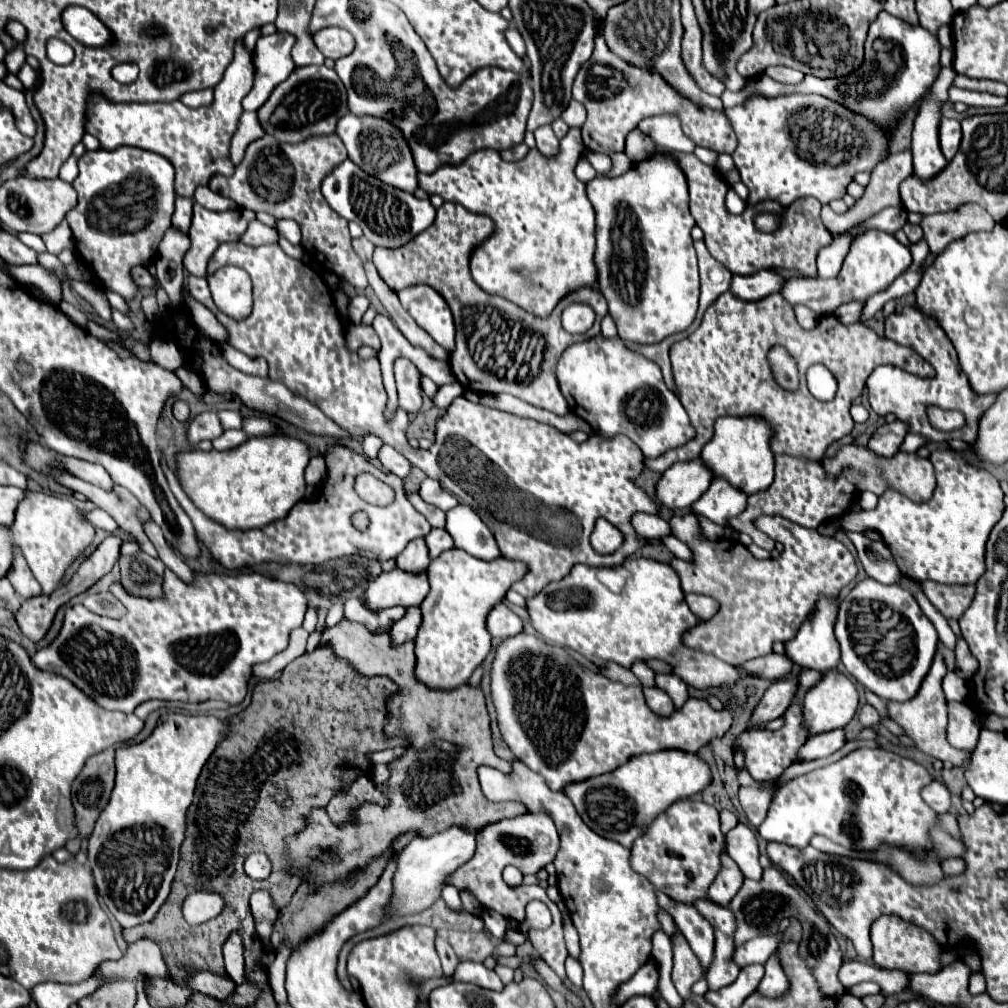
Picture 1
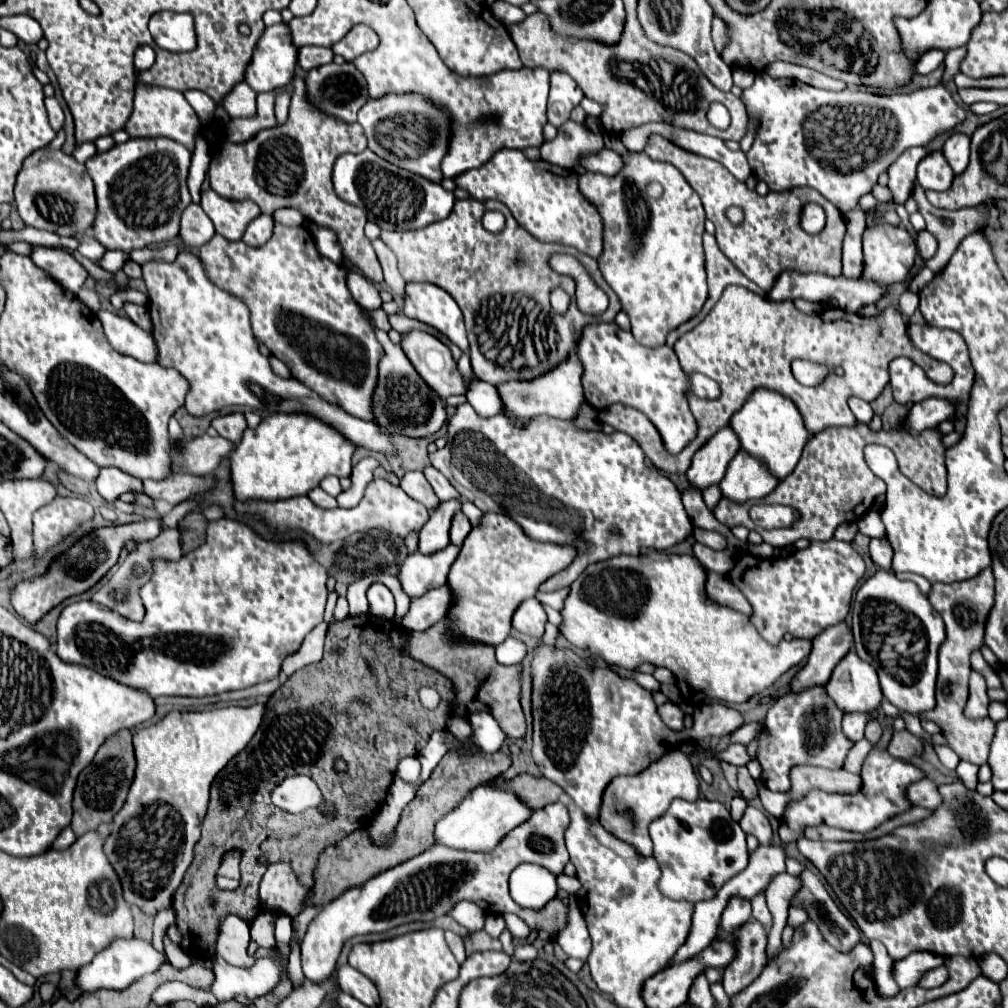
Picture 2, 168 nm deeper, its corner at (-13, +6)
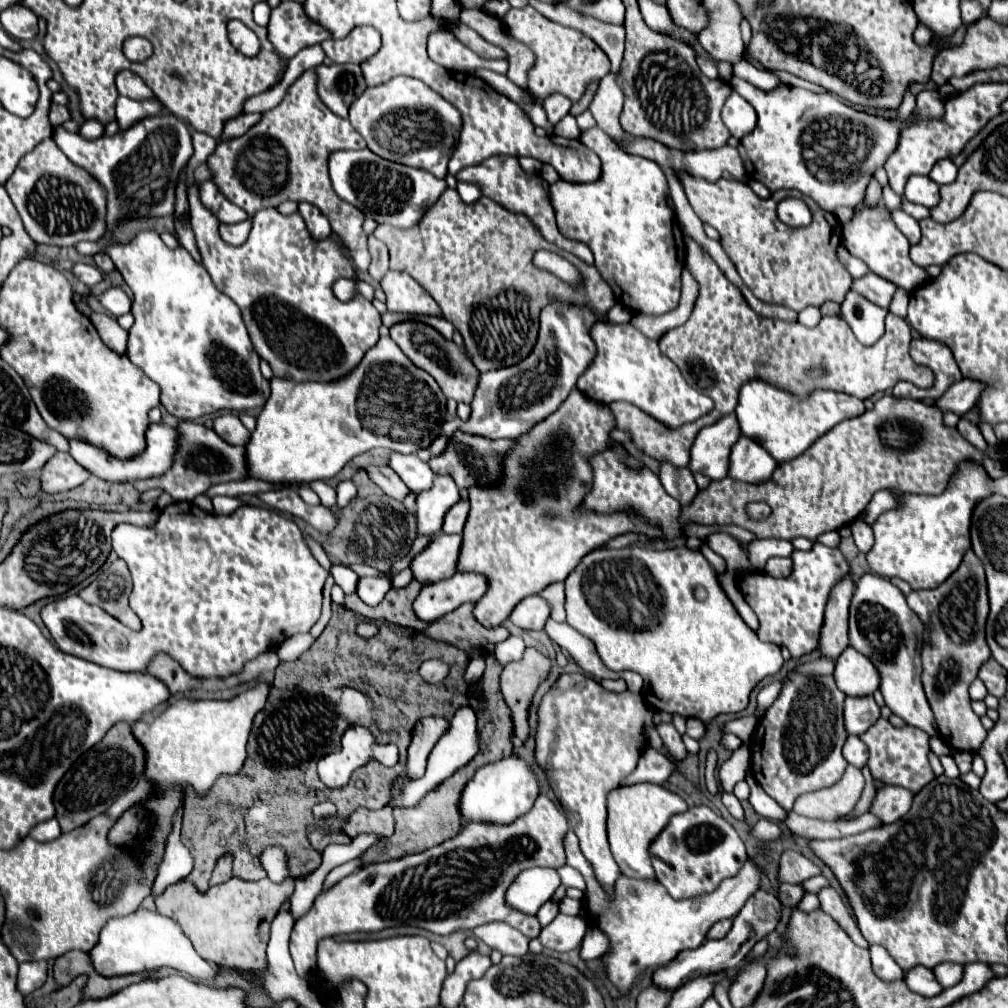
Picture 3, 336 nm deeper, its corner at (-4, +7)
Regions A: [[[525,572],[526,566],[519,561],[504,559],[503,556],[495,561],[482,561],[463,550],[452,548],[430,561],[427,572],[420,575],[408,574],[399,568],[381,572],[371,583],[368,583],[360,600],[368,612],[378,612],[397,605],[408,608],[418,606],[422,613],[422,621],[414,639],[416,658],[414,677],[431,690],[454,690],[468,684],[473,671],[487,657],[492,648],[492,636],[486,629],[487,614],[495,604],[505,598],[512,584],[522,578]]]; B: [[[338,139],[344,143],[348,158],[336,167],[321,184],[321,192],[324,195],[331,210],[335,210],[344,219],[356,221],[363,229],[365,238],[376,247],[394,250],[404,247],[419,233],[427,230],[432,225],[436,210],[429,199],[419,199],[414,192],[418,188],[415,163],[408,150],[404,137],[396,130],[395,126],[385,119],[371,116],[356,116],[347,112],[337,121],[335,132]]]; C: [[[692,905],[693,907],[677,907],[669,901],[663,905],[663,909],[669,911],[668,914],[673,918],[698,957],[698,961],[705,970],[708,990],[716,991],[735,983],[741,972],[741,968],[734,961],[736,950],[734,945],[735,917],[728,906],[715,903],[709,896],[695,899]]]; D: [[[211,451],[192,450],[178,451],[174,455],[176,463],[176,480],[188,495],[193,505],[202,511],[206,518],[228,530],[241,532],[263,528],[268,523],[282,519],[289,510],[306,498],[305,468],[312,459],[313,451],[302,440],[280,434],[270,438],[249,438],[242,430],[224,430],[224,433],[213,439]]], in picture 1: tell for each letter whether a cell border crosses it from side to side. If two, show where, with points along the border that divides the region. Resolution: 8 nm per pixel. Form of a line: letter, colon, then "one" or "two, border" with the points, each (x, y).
A: two, border (426, 572), (429, 590), (418, 606)
B: two, border (348, 159), (383, 182), (413, 194)
C: two, border (693, 907), (708, 920), (713, 929), (713, 955), (705, 971)
D: two, border (249, 439), (233, 448), (225, 450), (214, 449)

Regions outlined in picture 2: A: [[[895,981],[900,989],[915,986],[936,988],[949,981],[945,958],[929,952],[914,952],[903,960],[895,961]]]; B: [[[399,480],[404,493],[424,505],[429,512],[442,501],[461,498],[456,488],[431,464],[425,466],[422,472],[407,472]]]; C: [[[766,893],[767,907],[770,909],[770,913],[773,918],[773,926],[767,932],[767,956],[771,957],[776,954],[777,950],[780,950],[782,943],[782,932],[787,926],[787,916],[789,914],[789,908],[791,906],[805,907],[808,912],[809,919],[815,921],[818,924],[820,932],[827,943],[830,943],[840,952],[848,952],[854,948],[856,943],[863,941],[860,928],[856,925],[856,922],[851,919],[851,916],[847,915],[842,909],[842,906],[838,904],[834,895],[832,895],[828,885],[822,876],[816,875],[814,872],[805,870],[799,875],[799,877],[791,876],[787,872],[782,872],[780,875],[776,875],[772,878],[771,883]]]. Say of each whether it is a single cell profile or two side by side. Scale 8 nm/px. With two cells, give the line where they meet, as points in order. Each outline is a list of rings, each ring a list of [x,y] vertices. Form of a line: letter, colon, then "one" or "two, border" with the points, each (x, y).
A: two, border (944, 964), (927, 970), (919, 978), (919, 985)
B: two, border (420, 472), (430, 486), (441, 501)
C: two, border (799, 877), (802, 887), (794, 896), (791, 905)

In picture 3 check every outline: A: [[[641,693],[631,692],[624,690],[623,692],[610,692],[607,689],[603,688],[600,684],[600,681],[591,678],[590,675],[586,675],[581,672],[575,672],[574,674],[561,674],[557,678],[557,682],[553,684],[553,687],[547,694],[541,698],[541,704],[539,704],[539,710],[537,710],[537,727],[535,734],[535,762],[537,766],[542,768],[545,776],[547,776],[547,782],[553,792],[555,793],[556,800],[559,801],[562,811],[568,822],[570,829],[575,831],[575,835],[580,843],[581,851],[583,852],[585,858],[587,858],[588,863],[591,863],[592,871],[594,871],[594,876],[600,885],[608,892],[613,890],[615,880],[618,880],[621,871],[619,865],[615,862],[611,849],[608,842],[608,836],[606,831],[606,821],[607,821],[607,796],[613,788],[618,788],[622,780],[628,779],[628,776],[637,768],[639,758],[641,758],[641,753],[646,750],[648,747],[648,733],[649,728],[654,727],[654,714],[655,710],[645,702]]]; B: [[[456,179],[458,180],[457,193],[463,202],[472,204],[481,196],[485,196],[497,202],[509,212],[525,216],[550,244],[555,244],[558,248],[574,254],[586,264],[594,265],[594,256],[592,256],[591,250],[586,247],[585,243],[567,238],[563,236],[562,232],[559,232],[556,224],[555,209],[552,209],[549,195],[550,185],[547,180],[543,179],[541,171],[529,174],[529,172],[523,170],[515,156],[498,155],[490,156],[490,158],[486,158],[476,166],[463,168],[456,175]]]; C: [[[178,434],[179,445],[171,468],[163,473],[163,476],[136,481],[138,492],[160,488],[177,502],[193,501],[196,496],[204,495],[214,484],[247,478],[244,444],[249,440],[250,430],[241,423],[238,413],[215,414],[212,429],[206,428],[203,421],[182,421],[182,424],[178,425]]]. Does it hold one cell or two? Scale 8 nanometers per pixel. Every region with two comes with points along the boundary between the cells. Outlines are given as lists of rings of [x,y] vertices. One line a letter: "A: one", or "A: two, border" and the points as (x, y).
A: one
B: two, border (458, 182), (467, 181), (473, 183), (482, 195)
C: two, border (212, 428), (224, 441), (243, 446)

